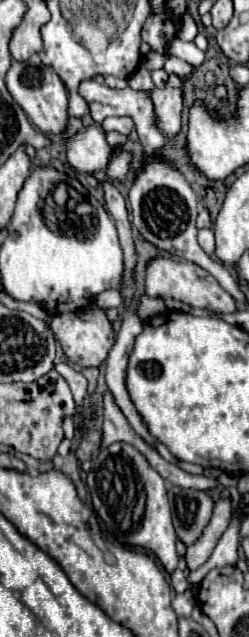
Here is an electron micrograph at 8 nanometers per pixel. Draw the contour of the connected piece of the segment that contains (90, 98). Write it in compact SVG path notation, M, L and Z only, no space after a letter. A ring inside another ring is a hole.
M94 79L94 81L84 81L80 93L88 101L90 115L94 117L96 123L102 123L108 115L128 115L128 117L134 119L139 141L144 145L146 153L154 153L154 151L158 151L164 145L164 135L158 129L158 123L156 123L158 117L154 113L154 103L152 103L152 97L150 97L148 91L136 91L132 87L126 87L126 89L118 91L118 89L106 87L104 83L100 83L100 81Z

